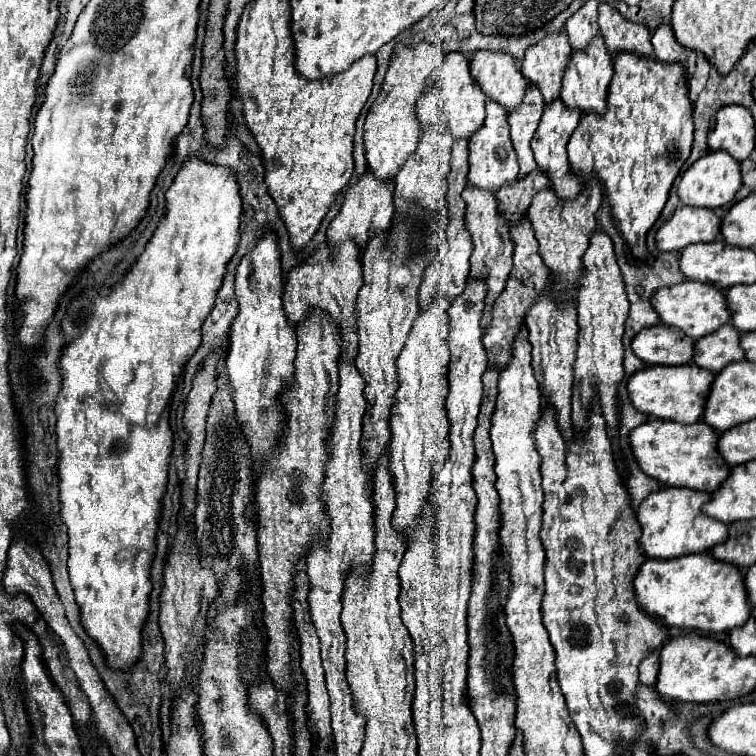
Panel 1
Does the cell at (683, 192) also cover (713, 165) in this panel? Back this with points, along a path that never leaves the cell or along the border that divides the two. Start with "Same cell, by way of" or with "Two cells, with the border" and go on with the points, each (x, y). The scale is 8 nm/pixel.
Same cell, by way of (686, 185), (707, 177)

